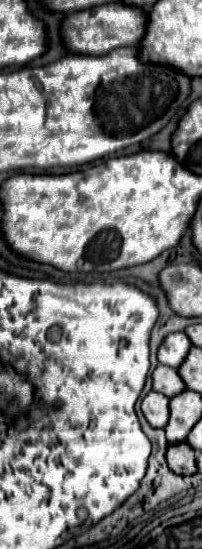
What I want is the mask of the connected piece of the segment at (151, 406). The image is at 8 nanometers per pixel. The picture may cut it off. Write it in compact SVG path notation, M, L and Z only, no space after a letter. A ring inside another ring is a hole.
M149 392L141 402L141 412L153 428L165 428L169 420L169 398L157 392Z

